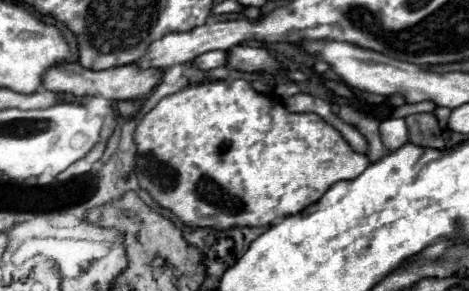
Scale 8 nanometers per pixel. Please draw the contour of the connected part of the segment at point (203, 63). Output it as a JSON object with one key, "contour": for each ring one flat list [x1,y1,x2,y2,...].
{"contour":[[212,50,212,52,204,52,200,54,198,58,194,58,194,64,198,70,212,70,212,68,218,68,218,66,224,66,226,64,226,52,222,50]]}

